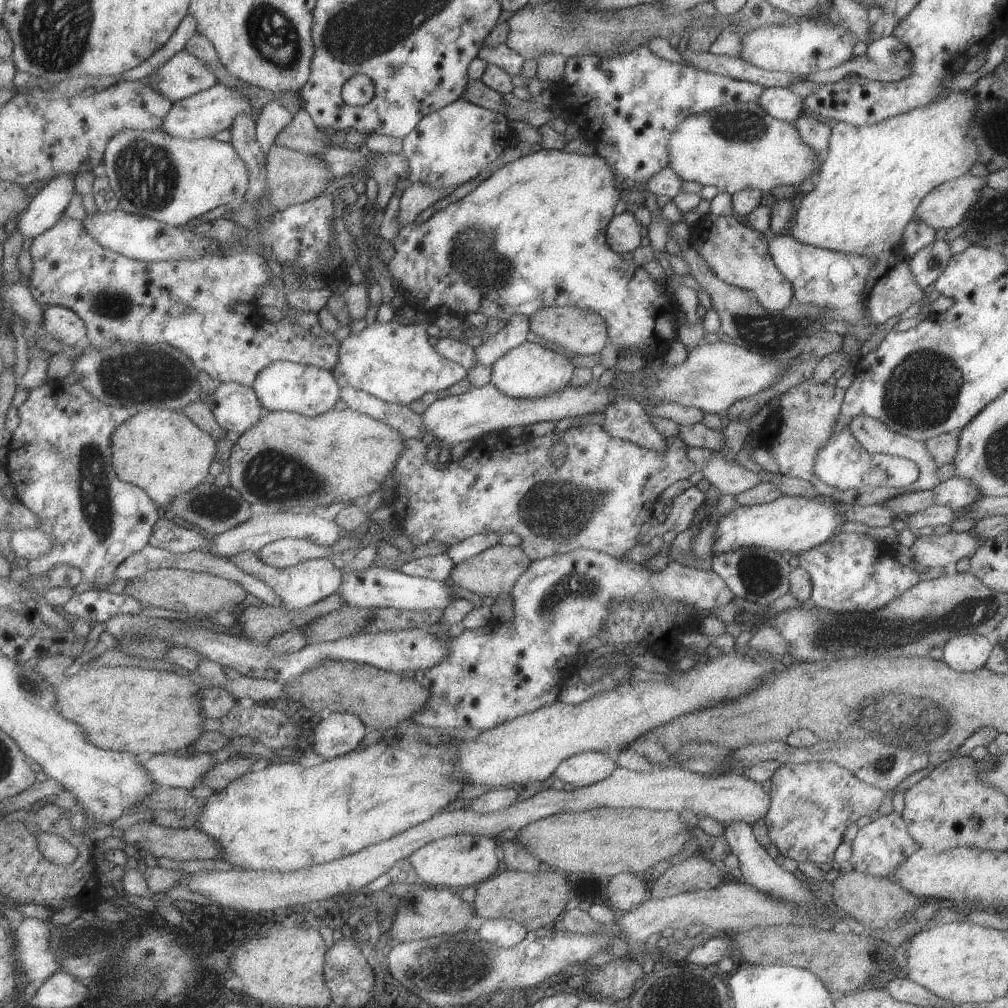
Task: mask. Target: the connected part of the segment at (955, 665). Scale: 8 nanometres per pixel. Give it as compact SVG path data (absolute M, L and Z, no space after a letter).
M985 635L951 636L941 648L941 660L955 672L971 672L984 666L991 649Z

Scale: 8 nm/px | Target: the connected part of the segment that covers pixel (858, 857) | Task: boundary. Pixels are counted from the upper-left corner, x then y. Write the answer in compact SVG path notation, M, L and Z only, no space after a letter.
M893 811L889 815L876 817L865 826L857 829L855 837L850 843L850 858L852 870L861 874L892 878L893 870L920 846L911 838L905 828L905 823Z

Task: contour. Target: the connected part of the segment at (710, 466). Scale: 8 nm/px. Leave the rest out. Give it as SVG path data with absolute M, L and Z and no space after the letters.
M719 453L709 456L697 470L721 495L741 494L761 482L758 474L753 474L753 471L745 469L736 462L727 462Z

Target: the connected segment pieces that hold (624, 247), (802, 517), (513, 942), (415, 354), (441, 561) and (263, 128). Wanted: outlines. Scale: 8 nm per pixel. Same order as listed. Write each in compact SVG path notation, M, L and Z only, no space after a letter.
M623 212L613 216L606 227L606 241L616 253L633 252L639 248L641 240L641 226L631 213Z
M781 495L765 504L737 505L734 511L702 521L697 528L697 536L690 540L689 550L699 560L737 548L766 548L778 553L786 551L799 554L831 538L842 523L837 510L825 502L819 502L817 498L805 500L798 496Z
M507 918L485 919L478 931L483 940L501 948L517 946L529 934L528 928L525 928L523 924Z
M395 320L374 321L357 334L349 333L339 347L339 361L332 369L340 387L353 386L389 404L414 407L425 394L450 389L468 378L470 370L445 358L429 342L429 322L403 325Z
M440 554L434 557L423 557L403 564L399 570L414 577L425 577L436 581L447 580L452 576L455 562L449 554Z
M276 98L267 102L263 108L257 122L258 139L261 150L268 155L272 146L275 145L277 134L288 124L291 124L295 114L291 114Z

